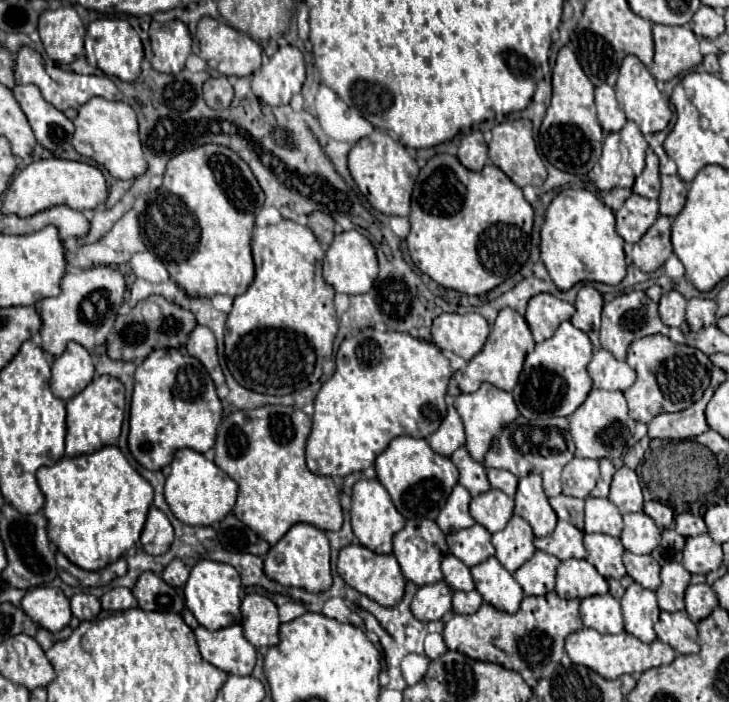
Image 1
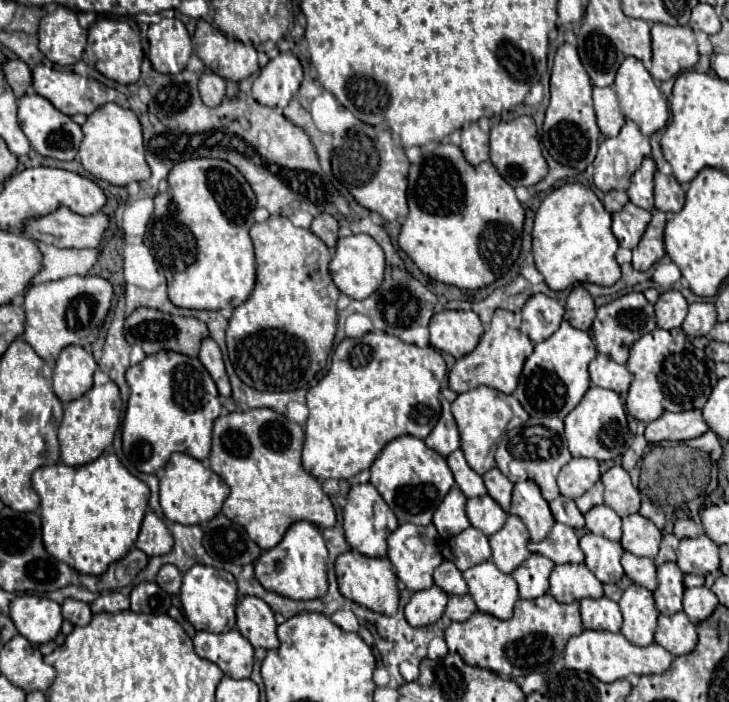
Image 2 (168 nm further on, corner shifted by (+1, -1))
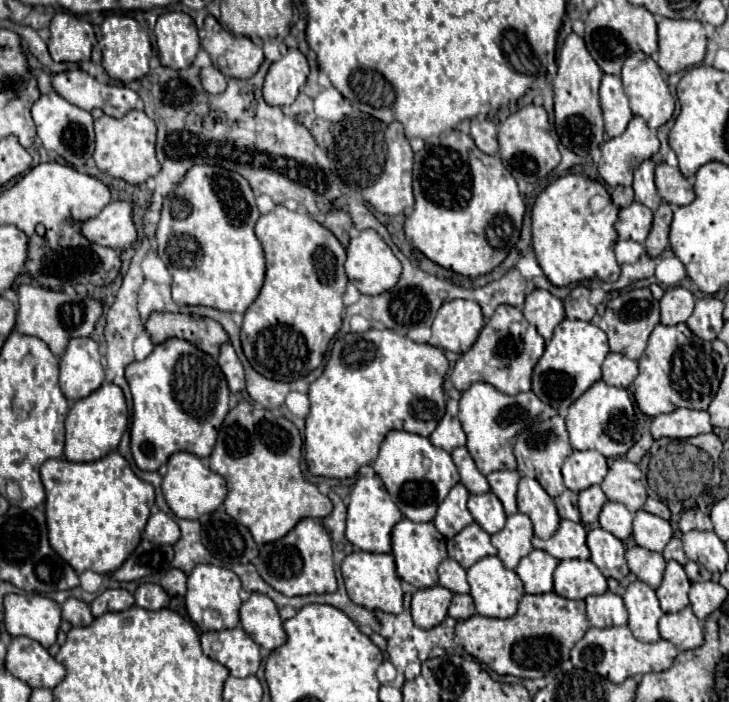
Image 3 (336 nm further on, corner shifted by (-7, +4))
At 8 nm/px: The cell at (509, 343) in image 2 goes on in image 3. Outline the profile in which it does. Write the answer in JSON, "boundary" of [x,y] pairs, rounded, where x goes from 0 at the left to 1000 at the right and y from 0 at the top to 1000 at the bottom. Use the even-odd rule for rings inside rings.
{"boundary":[[[683,436],[678,450],[661,467],[653,490],[631,507],[620,527],[620,547],[626,556],[639,556],[650,544],[675,547],[680,556],[691,561],[713,561],[727,556],[727,536],[735,513],[746,501],[746,481],[735,473],[735,467],[719,453],[713,439],[705,436]]]}

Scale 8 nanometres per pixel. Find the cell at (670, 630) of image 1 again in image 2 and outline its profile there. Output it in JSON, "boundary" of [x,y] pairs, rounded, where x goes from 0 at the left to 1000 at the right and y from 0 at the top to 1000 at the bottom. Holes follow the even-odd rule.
{"boundary":[[[938,870],[927,876],[905,876],[897,913],[916,925],[922,933],[941,933],[957,916],[955,890],[944,885]]]}

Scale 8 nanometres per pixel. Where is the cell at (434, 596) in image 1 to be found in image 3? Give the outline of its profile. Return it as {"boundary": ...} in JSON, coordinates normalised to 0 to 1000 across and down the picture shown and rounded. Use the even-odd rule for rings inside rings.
{"boundary":[[[609,835],[571,840],[565,849],[568,889],[576,895],[584,895],[584,897],[604,889],[615,875],[615,863],[620,858],[620,849],[623,846]]]}

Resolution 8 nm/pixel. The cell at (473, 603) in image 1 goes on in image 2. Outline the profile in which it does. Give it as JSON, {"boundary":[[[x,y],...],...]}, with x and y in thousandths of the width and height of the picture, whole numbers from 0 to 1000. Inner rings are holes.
{"boundary":[[[620,848],[615,853],[615,862],[612,862],[612,870],[609,876],[617,882],[617,885],[639,885],[647,873],[653,873],[653,862],[647,856],[645,848]]]}

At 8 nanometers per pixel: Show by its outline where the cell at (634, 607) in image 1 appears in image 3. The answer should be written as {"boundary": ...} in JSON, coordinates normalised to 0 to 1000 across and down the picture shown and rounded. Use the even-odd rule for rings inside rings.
{"boundary":[[[881,826],[867,829],[856,843],[856,860],[861,866],[861,895],[878,915],[900,915],[905,912],[903,903],[903,883],[911,877],[900,843],[883,832]]]}

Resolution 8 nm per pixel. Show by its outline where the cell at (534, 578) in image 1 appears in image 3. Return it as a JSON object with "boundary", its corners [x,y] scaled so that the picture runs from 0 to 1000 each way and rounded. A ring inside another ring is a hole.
{"boundary":[[[730,783],[719,792],[708,809],[708,818],[719,829],[724,846],[749,846],[757,843],[757,818],[765,806],[765,798],[746,783]]]}

